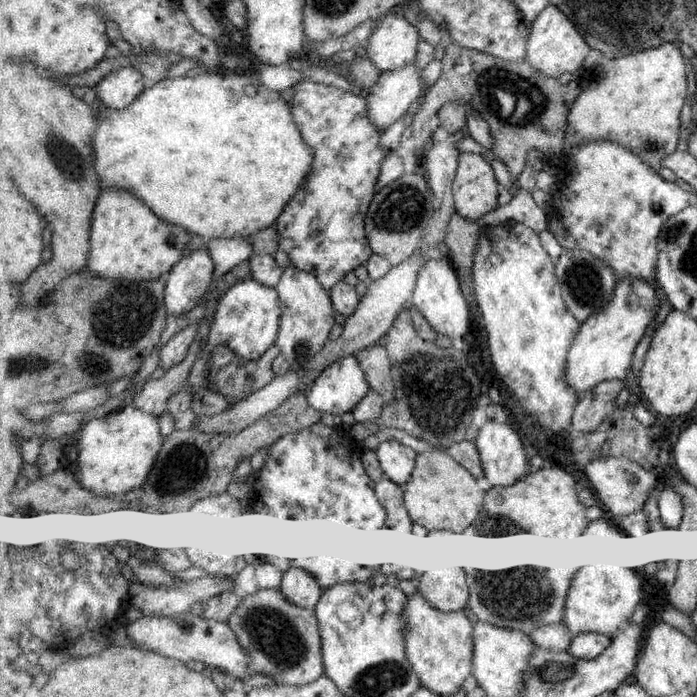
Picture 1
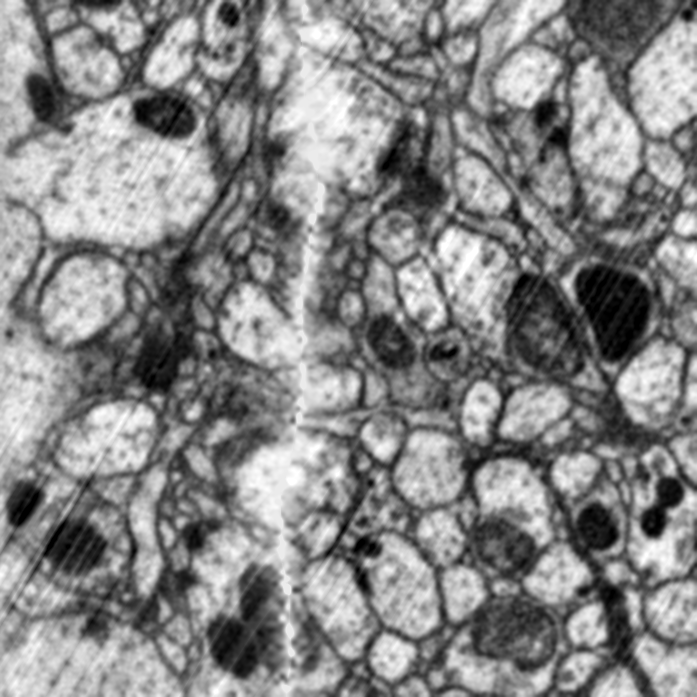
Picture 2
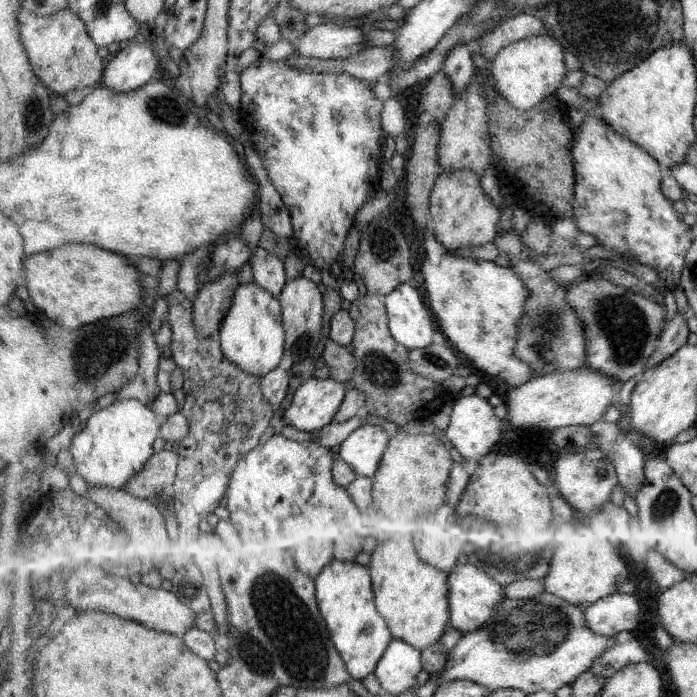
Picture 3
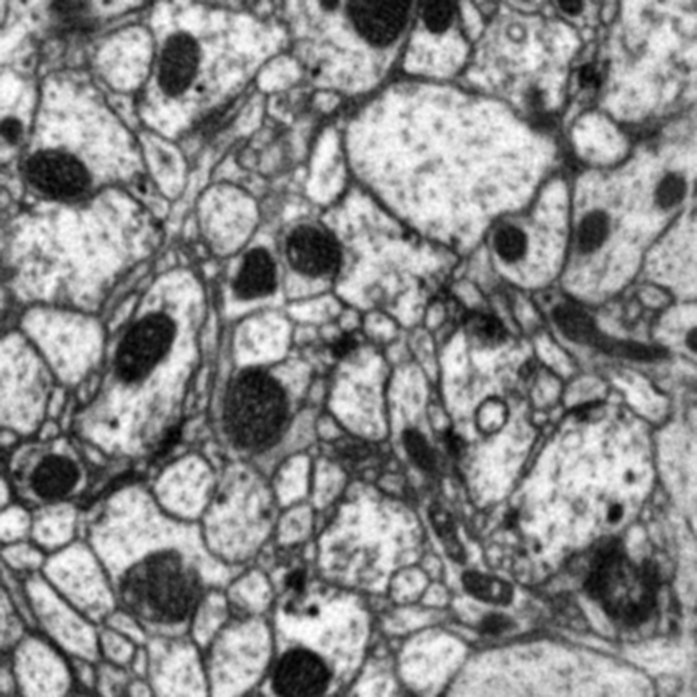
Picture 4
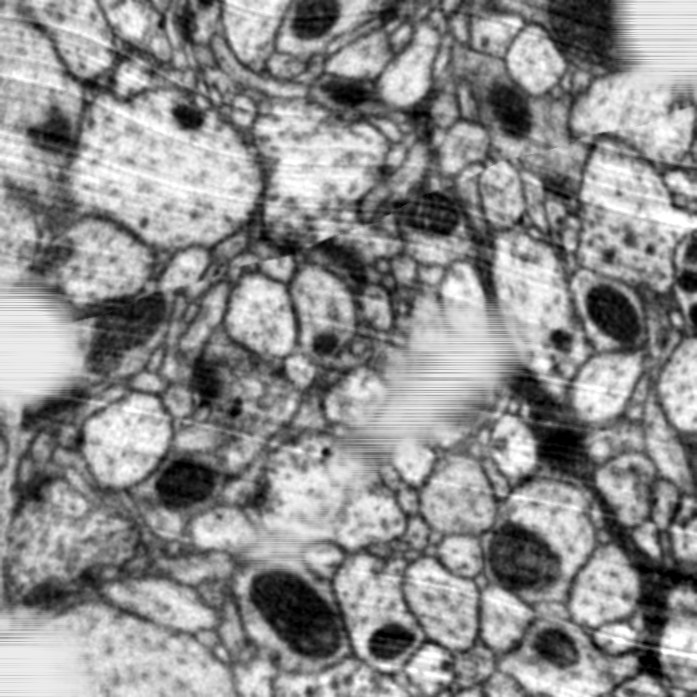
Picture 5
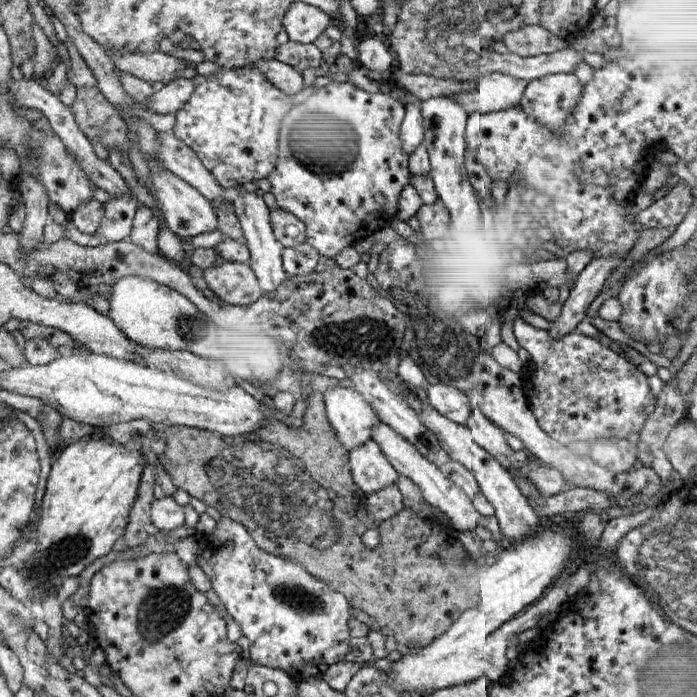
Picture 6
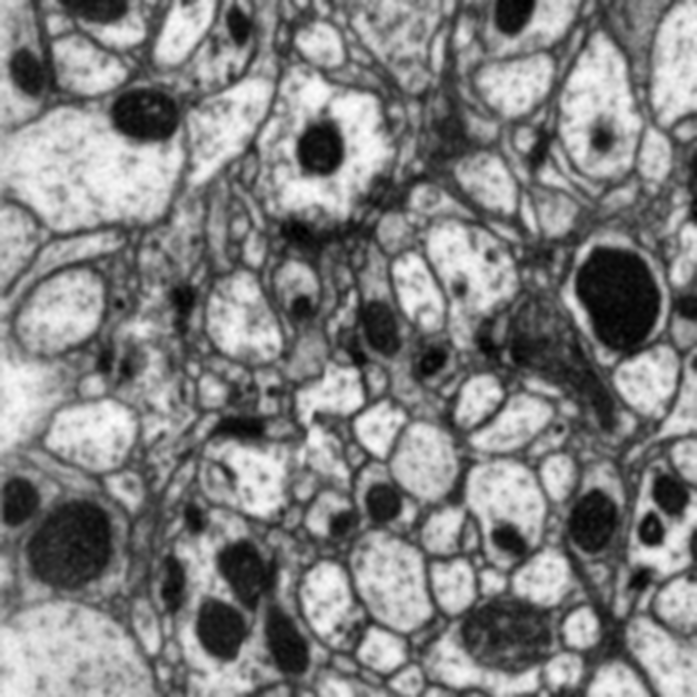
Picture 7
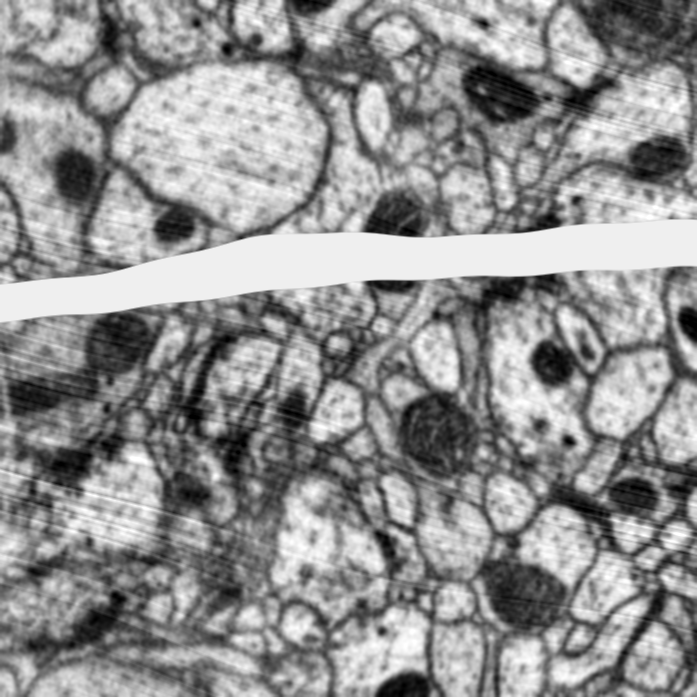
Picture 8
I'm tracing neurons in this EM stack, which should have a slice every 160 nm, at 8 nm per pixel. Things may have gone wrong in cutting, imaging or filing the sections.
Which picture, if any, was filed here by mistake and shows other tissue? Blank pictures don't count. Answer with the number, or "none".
6

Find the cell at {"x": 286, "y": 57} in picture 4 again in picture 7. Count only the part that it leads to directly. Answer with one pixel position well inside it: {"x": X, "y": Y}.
{"x": 323, "y": 43}

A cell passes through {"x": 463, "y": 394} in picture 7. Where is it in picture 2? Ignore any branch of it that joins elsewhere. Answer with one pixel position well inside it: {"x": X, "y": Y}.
{"x": 484, "y": 403}

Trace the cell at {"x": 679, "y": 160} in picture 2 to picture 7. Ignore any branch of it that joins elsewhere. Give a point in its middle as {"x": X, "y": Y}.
{"x": 656, "y": 161}

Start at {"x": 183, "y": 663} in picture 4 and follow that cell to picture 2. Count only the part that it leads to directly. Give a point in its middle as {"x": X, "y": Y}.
{"x": 464, "y": 590}

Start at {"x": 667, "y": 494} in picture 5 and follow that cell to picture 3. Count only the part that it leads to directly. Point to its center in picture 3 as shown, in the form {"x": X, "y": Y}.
{"x": 631, "y": 462}

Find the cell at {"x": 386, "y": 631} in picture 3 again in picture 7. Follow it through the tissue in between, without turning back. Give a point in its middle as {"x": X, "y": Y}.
{"x": 327, "y": 593}

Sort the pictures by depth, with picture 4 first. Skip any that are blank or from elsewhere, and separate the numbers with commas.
4, 8, 1, 5, 3, 2, 7

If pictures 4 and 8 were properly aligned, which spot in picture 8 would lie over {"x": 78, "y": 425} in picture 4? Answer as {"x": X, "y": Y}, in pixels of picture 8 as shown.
{"x": 621, "y": 453}

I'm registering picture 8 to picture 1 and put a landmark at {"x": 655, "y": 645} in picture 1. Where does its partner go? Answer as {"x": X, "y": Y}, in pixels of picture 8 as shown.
{"x": 642, "y": 629}

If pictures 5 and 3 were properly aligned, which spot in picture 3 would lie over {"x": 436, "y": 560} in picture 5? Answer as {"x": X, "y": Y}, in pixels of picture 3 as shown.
{"x": 413, "y": 558}

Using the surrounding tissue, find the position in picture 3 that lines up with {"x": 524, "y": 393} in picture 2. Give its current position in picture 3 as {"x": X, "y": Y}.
{"x": 517, "y": 399}

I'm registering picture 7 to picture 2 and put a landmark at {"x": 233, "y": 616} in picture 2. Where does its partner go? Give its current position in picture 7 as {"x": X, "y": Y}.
{"x": 229, "y": 616}

